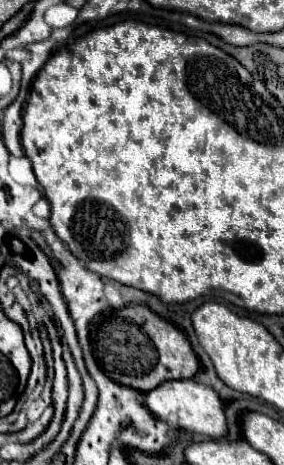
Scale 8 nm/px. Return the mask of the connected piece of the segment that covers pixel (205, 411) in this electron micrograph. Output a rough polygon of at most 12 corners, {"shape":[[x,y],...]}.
{"shape":[[169,380],[145,406],[177,428],[227,434],[219,394],[193,380]]}

